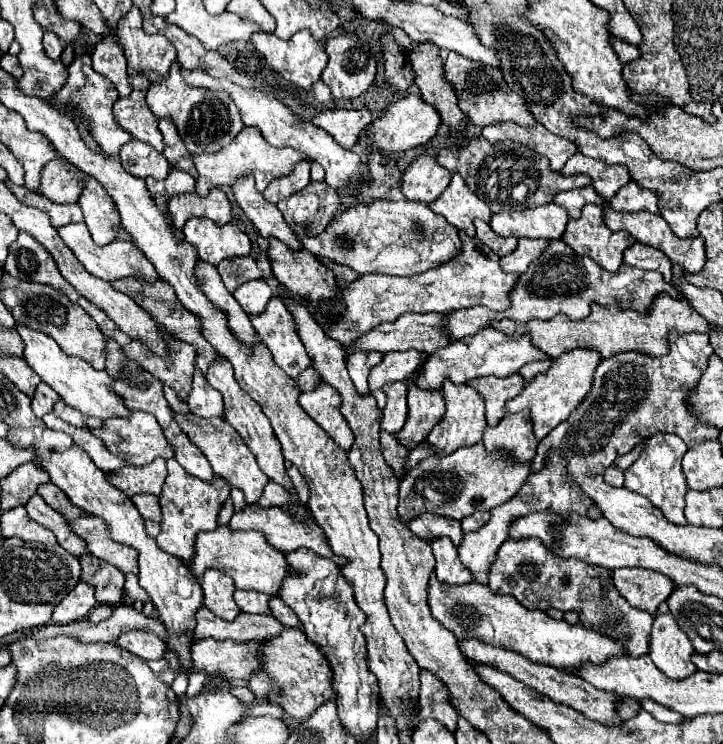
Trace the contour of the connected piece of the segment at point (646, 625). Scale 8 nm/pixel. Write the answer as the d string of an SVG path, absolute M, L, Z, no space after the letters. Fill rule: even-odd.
M536 537L506 539L500 545L496 561L488 571L488 587L498 595L516 597L528 609L546 611L548 607L554 607L560 611L578 611L580 621L586 627L594 627L596 631L622 641L630 657L648 653L648 639L654 617L636 607L630 607L620 597L620 593L616 593L614 585L610 583L610 571L596 565L584 565L584 561L578 559L552 557L552 553ZM604 583L608 585L606 597L602 597Z

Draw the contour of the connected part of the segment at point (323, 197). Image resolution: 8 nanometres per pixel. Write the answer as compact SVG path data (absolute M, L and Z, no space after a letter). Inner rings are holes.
M312 181L300 193L278 203L278 209L296 233L314 233L320 231L316 221L330 221L340 211L340 195L324 181Z

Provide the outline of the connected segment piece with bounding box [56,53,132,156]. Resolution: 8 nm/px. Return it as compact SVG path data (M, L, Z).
M82 53L82 55L76 55L76 59L72 61L72 65L68 67L68 81L66 85L60 89L58 97L56 97L56 103L58 107L62 105L76 105L88 119L90 119L90 133L94 137L94 141L102 147L102 151L106 155L117 156L118 151L122 145L126 145L131 139L132 136L120 129L112 117L112 105L114 101L118 99L118 93L116 93L116 87L106 79L102 77L100 73L96 73L92 69L92 61L90 61L90 55L88 53Z

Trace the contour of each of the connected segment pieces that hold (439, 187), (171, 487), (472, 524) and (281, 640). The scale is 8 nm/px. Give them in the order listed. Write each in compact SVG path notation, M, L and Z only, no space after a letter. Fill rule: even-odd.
M424 153L414 157L406 167L402 175L402 193L410 201L430 203L444 193L450 177L452 173L436 161L436 155Z
M168 459L168 477L160 493L162 531L156 537L158 545L164 551L188 561L188 557L192 557L192 541L196 539L196 533L200 529L210 531L218 527L218 511L228 497L230 497L230 483L224 477L214 475L212 481L202 481L190 475L184 467L180 467L176 459Z
M474 513L474 515L468 515L462 519L462 529L464 531L476 531L480 529L486 521L488 521L490 513Z
M286 627L280 635L260 641L258 657L262 671L248 677L248 689L258 703L278 705L292 719L306 719L312 717L324 701L334 697L330 687L332 671L328 669L328 661L320 657L320 649L316 649L316 645L304 637L302 629Z

